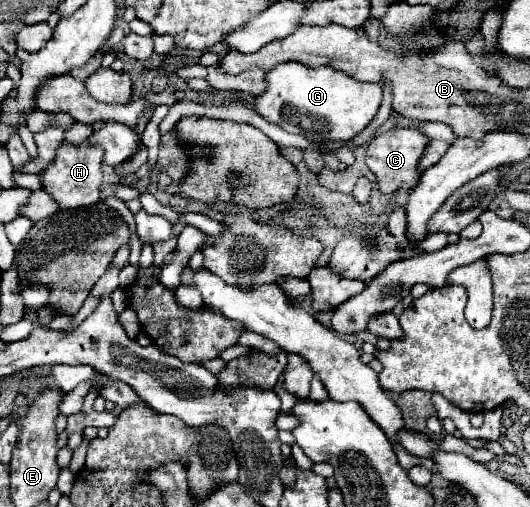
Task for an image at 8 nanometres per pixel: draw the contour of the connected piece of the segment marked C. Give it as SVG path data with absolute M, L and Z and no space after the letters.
M393 129L379 135L375 143L367 149L367 165L379 179L379 191L387 195L399 189L413 189L421 179L421 171L417 169L417 165L425 155L427 147L429 139L417 129Z

